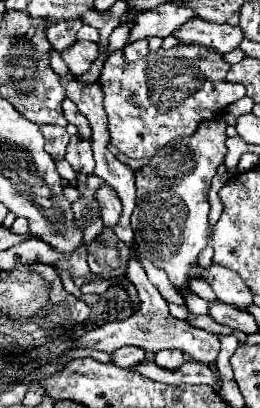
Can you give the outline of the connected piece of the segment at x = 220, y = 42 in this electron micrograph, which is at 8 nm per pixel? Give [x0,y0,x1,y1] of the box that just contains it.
[172,17,244,53]

